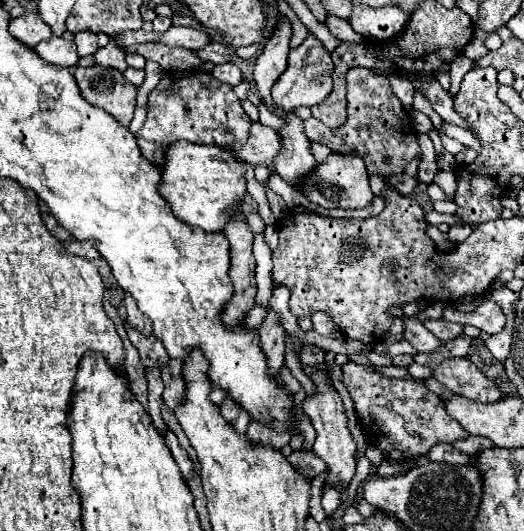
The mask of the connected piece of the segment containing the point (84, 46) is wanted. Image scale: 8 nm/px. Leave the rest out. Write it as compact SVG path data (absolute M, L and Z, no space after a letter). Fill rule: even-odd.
M79 32L75 34L75 46L77 46L77 54L79 56L87 56L93 54L99 46L97 46L97 34L95 32Z

